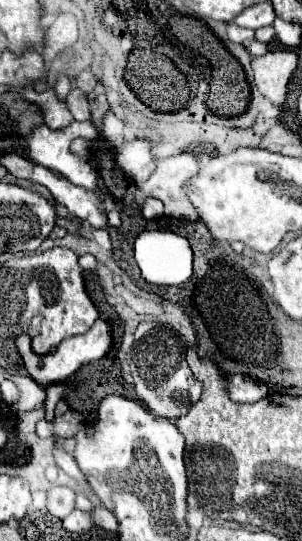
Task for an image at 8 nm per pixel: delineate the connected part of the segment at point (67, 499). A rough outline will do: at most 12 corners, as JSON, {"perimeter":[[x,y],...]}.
{"perimeter":[[48,492],[46,508],[56,518],[66,518],[74,506],[74,492]]}

